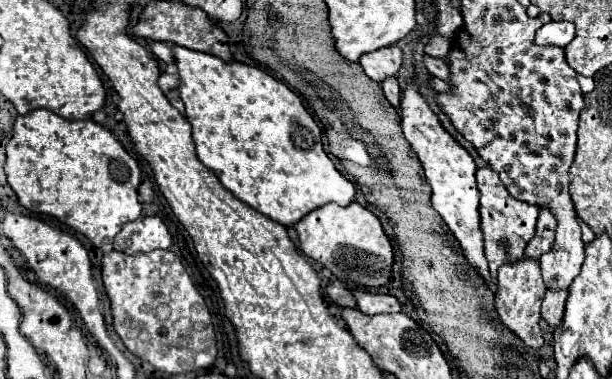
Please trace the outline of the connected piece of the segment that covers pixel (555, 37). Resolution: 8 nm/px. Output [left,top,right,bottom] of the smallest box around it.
[537,20,575,46]

